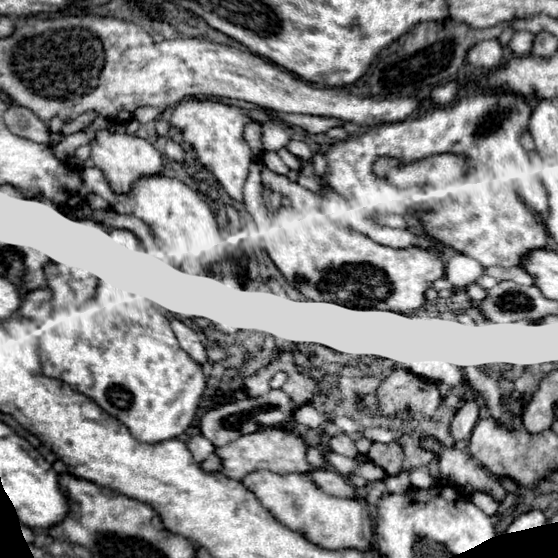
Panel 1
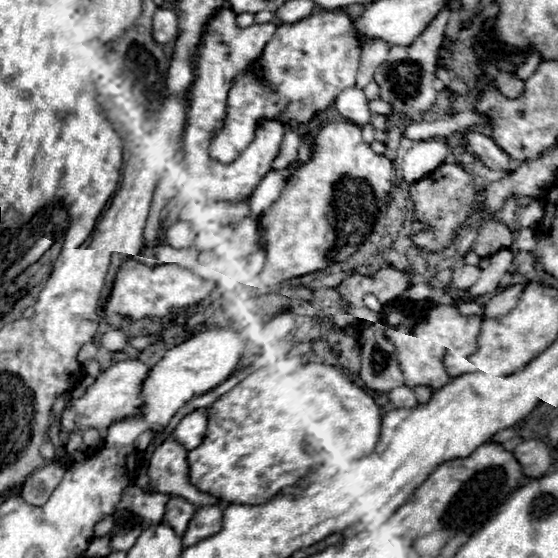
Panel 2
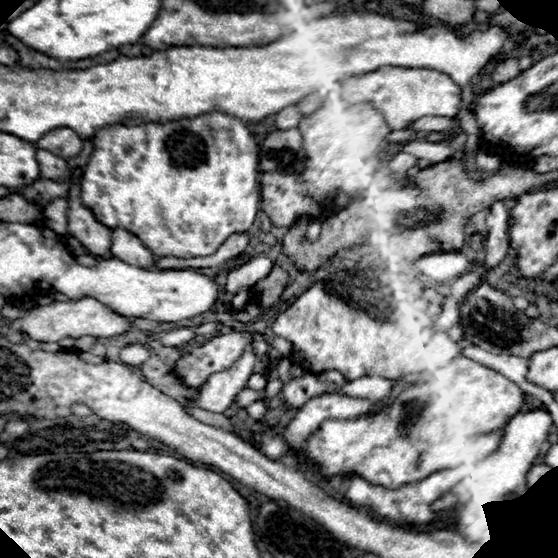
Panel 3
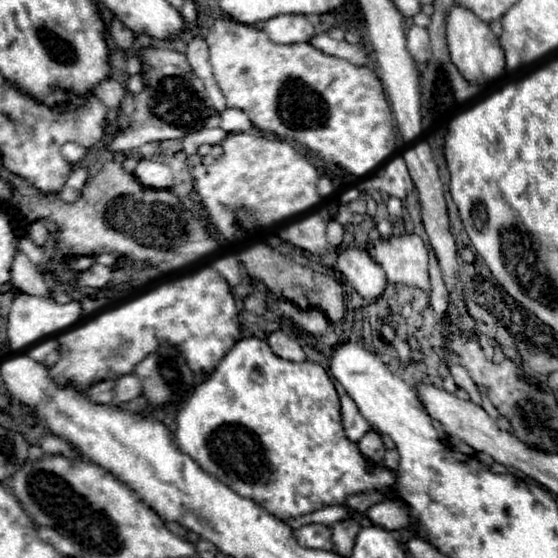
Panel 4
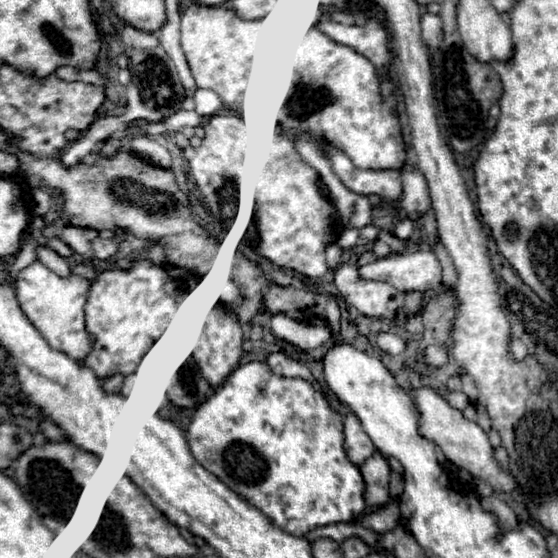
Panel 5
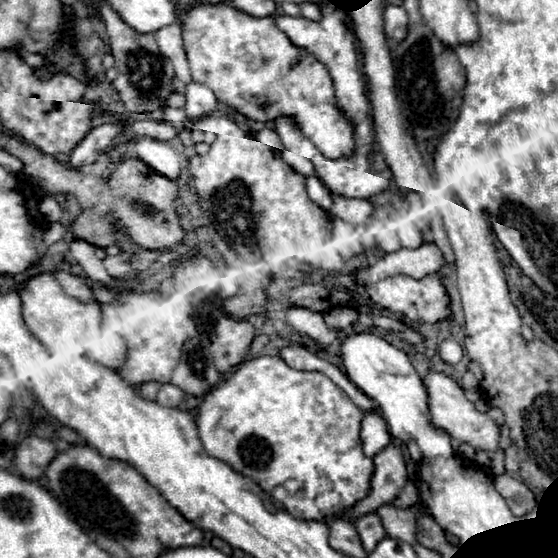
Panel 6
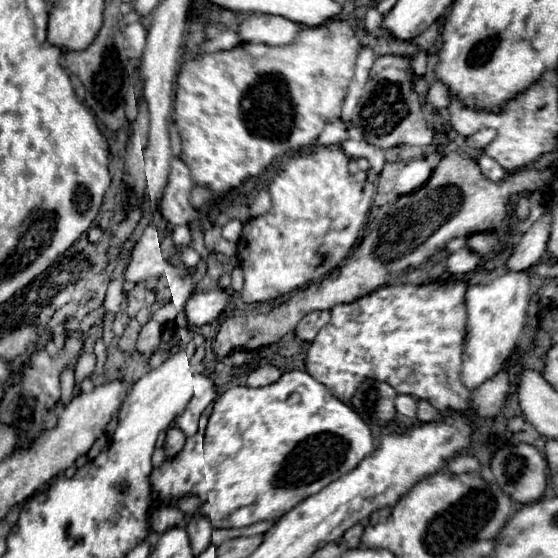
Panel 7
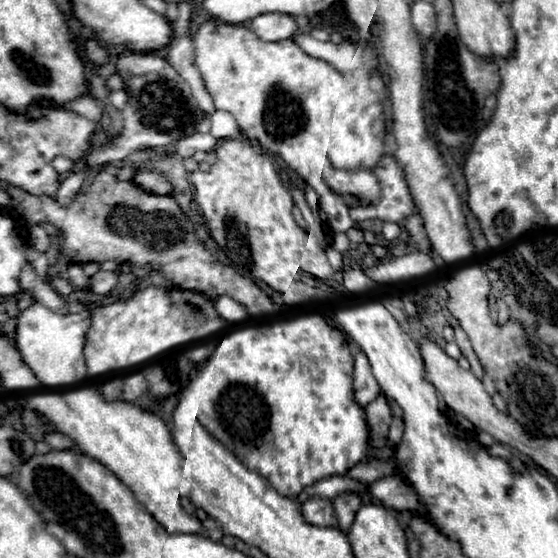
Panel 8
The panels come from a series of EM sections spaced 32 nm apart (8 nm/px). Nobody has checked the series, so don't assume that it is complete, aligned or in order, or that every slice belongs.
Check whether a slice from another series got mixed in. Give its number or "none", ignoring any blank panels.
none

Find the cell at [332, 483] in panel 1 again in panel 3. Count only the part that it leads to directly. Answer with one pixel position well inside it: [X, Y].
[437, 124]

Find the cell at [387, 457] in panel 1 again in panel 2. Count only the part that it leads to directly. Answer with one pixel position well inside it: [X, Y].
[492, 237]

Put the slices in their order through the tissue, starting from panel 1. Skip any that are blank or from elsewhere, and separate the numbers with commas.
1, 2, 6, 3, 5, 8, 4, 7

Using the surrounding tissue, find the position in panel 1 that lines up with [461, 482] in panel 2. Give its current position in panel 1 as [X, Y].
[139, 534]

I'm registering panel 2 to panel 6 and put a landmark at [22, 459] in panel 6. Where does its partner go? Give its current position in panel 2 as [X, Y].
[544, 460]

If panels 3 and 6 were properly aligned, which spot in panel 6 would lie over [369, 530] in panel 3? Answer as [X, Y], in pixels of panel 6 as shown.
[371, 52]

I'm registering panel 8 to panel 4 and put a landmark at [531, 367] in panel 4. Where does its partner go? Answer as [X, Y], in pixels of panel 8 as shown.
[532, 336]

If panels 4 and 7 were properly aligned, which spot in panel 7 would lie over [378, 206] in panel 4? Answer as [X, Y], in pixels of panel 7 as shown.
[200, 238]

